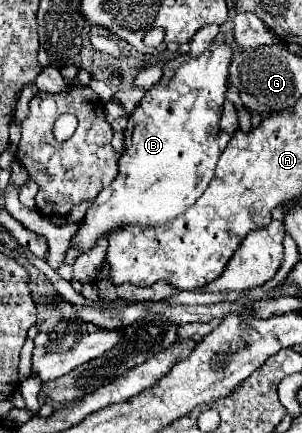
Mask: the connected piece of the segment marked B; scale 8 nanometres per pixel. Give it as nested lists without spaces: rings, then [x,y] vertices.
[[[226,43],[210,45],[200,57],[182,63],[170,81],[154,85],[128,117],[124,153],[118,177],[92,201],[86,219],[72,239],[80,251],[90,249],[100,235],[110,235],[126,223],[160,225],[182,215],[214,179],[220,157],[216,143],[226,95],[232,49]]]

